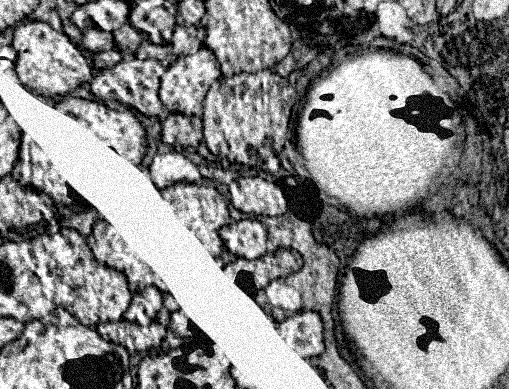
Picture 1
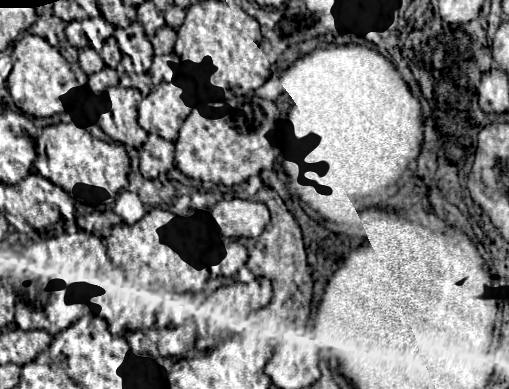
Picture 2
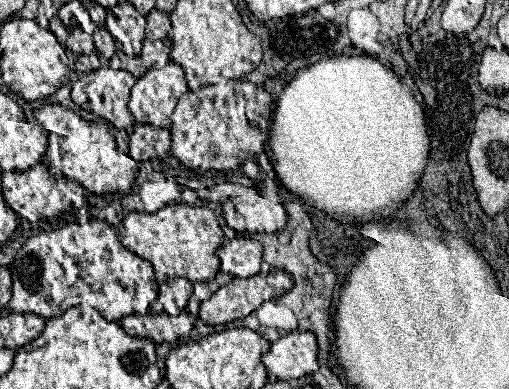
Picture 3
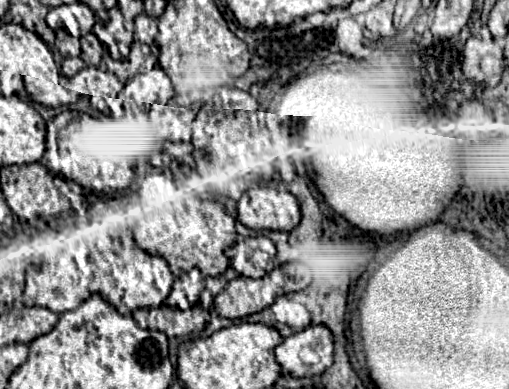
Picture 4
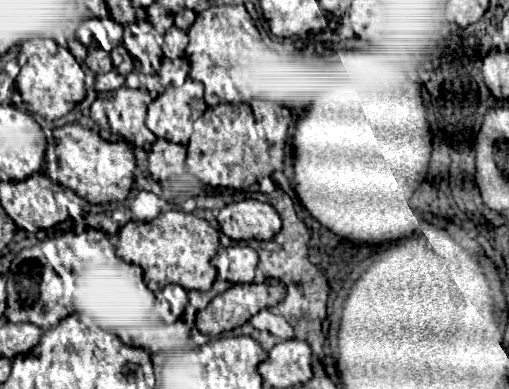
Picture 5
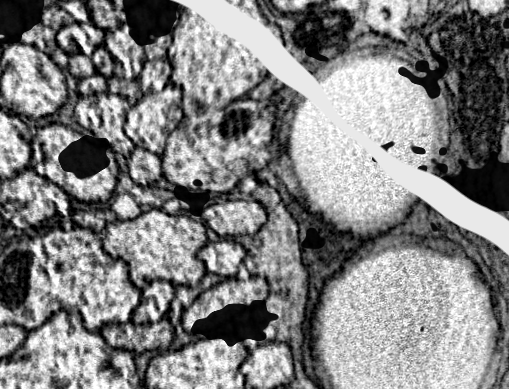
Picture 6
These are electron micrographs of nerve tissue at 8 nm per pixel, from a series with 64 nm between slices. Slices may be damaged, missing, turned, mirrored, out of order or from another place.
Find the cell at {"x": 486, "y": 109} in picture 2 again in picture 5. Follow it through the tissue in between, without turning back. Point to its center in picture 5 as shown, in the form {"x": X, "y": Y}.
{"x": 501, "y": 71}

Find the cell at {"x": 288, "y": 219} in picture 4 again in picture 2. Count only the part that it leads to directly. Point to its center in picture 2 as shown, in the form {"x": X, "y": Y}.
{"x": 233, "y": 218}

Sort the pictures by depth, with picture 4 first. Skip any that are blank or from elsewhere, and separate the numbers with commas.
4, 1, 3, 5, 6, 2

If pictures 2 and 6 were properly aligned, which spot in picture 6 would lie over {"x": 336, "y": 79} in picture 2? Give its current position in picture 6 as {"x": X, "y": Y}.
{"x": 357, "y": 86}

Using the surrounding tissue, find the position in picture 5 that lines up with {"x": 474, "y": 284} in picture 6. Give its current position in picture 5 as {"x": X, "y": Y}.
{"x": 474, "y": 260}

